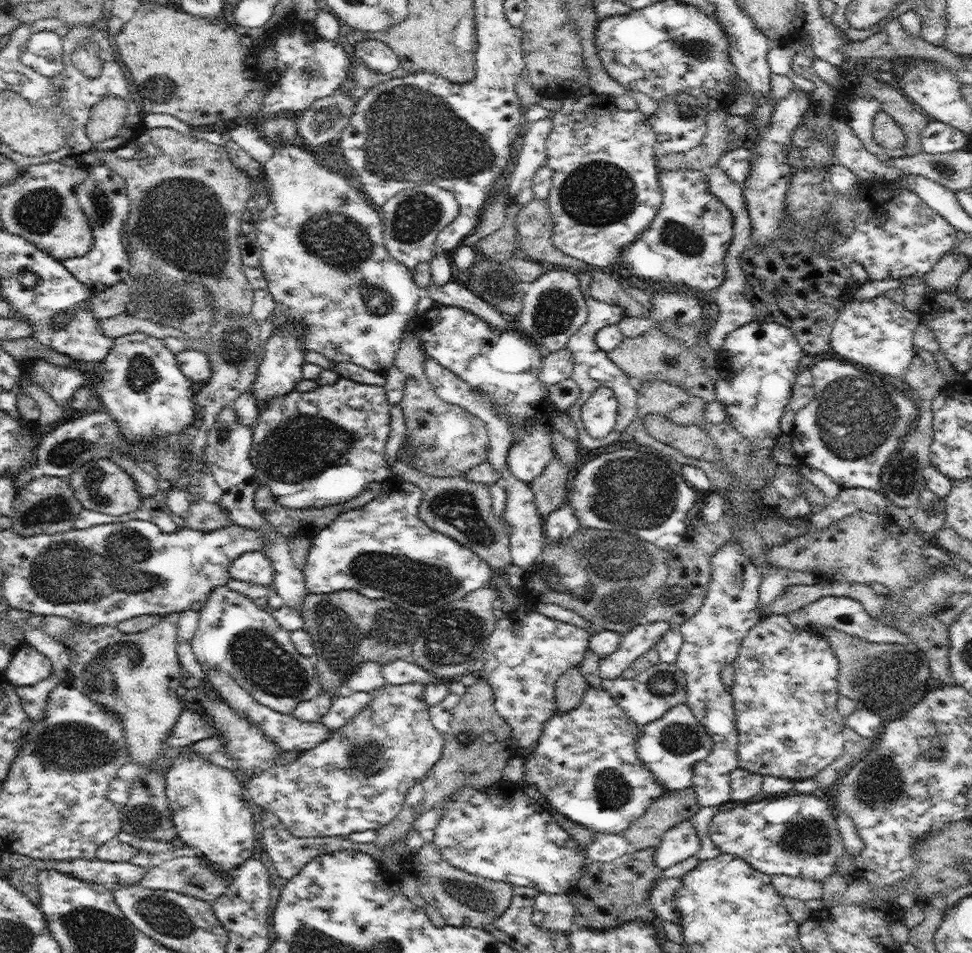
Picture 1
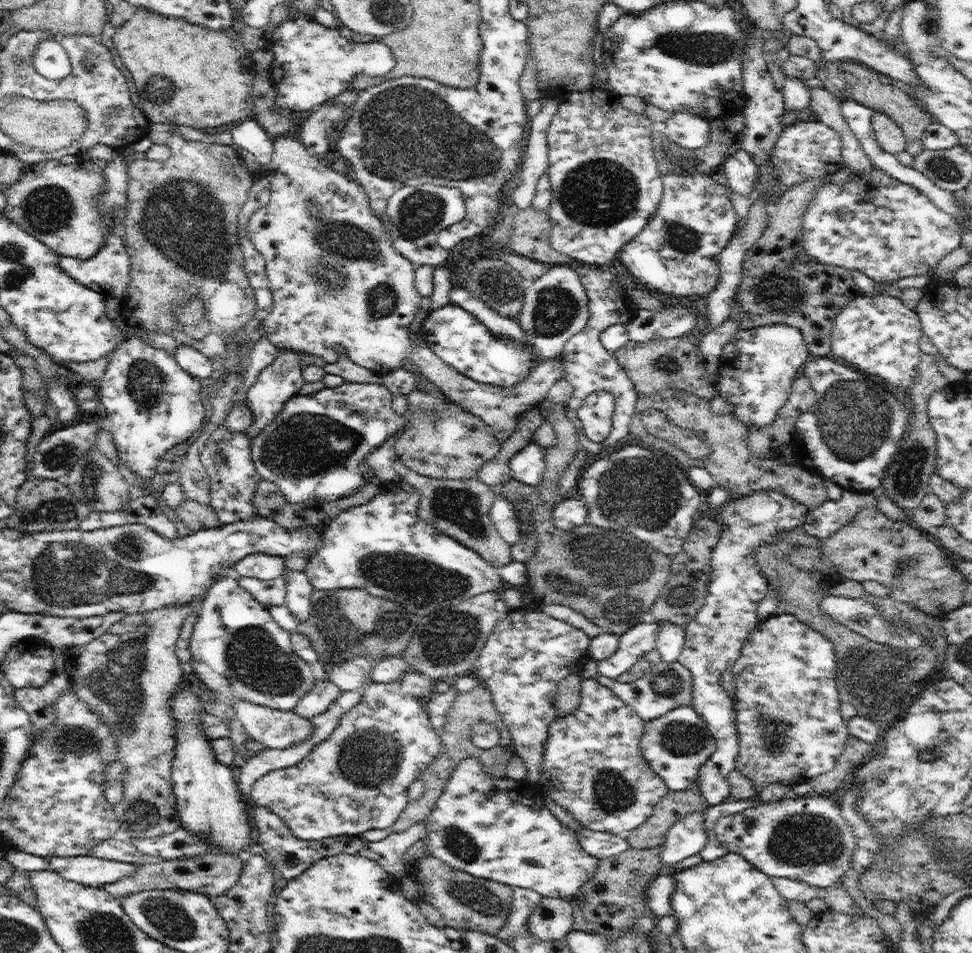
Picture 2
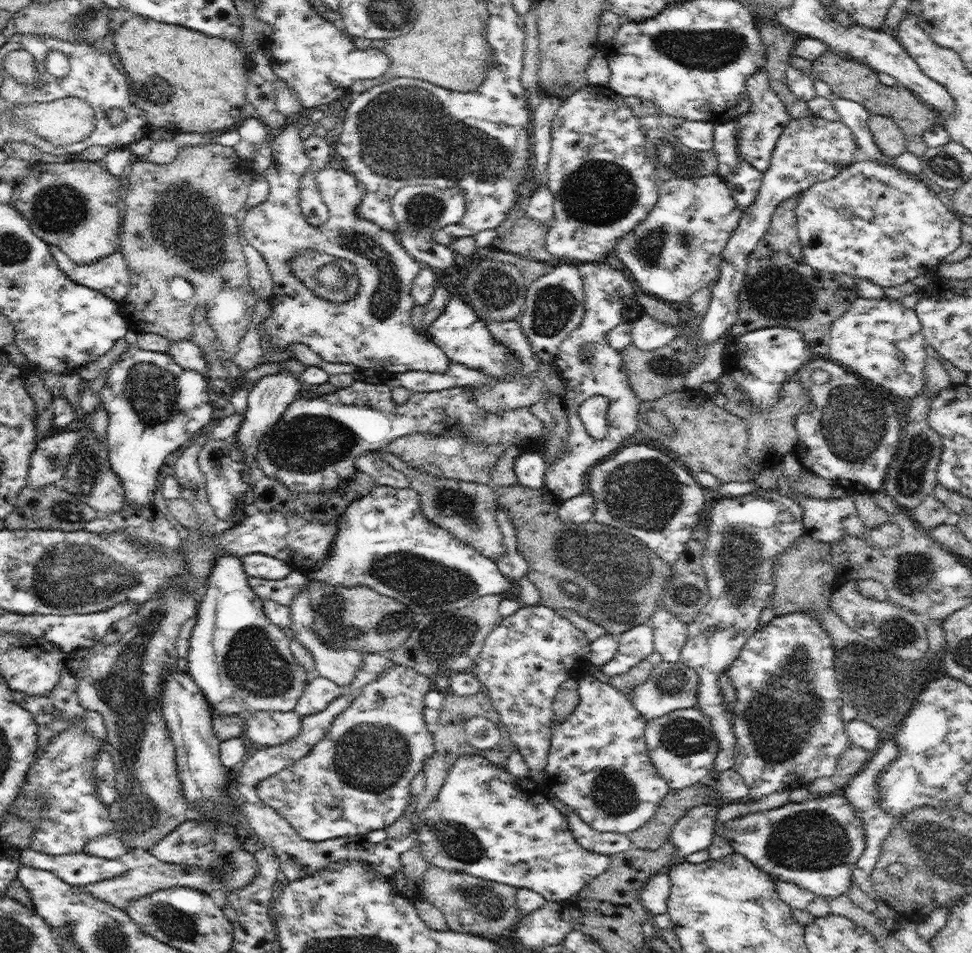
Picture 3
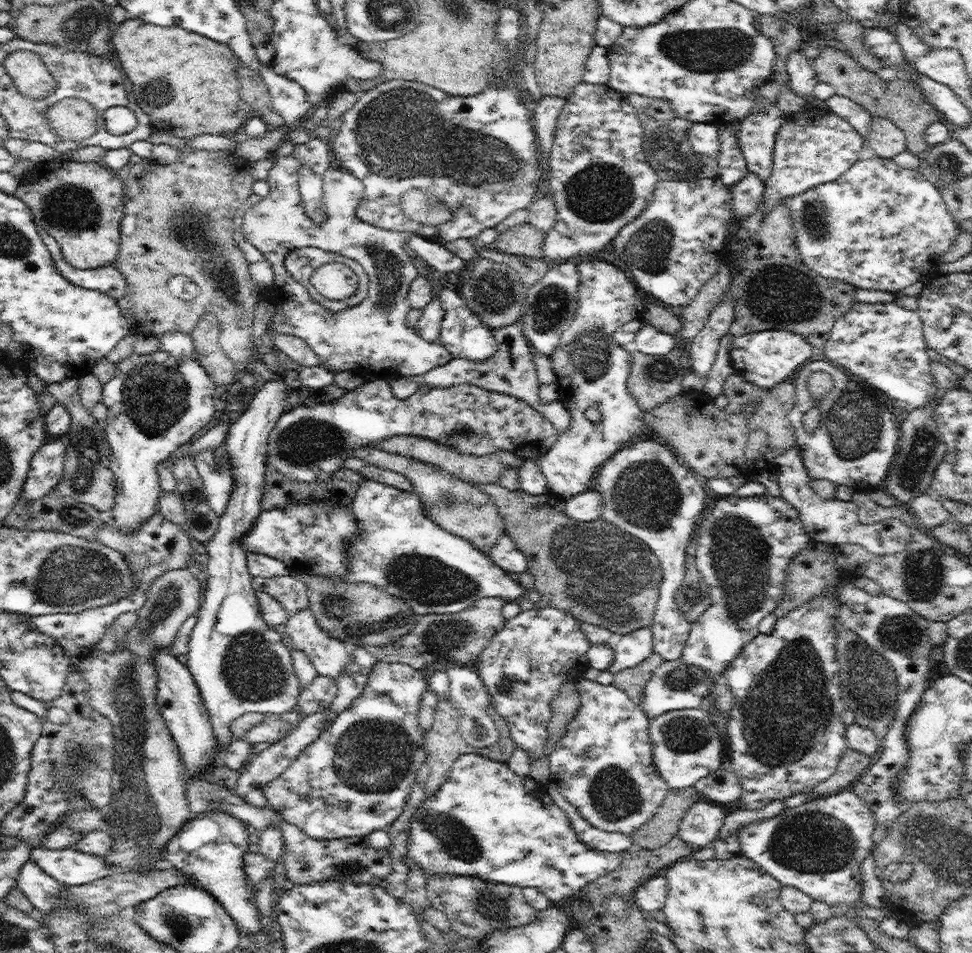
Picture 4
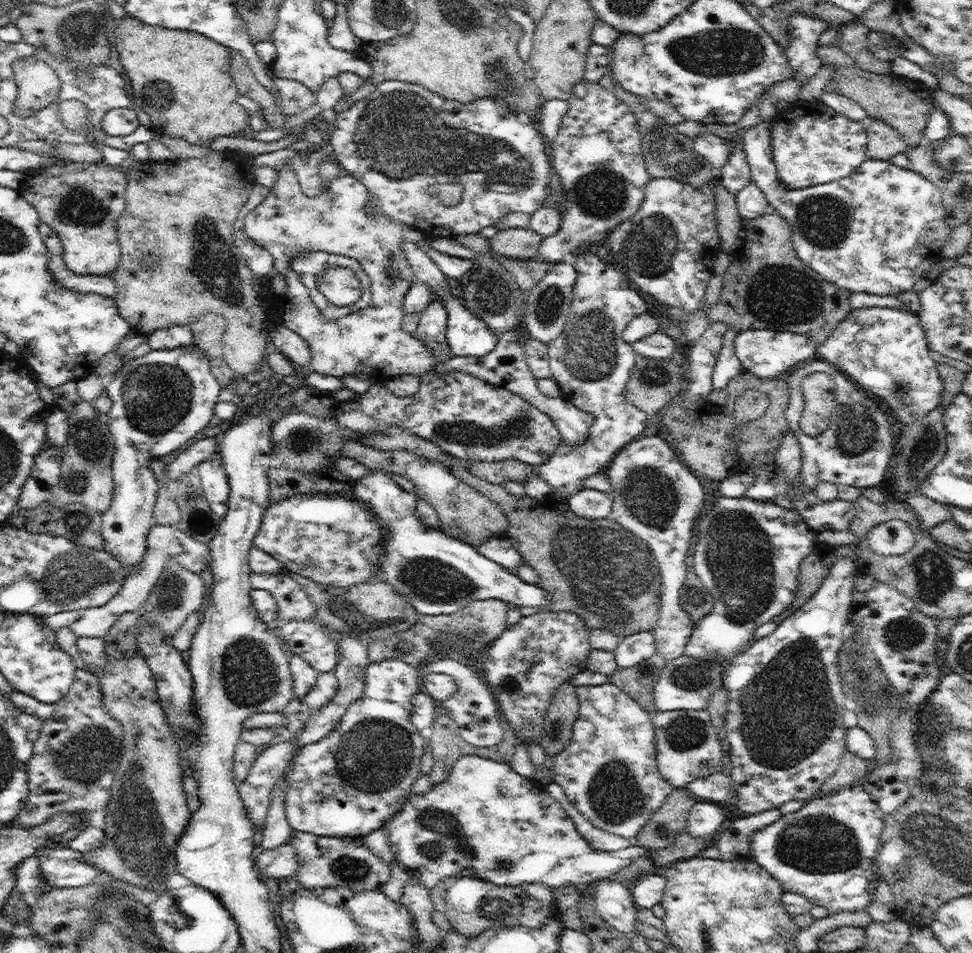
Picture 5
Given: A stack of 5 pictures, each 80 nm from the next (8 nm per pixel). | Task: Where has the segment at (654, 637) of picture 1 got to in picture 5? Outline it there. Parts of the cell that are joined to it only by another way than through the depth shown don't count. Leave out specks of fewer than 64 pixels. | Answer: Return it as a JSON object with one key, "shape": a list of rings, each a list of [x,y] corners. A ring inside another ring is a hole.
{"shape":[[[651,630],[632,633],[620,639],[615,651],[615,662],[619,669],[626,669],[651,658],[657,653],[655,638]]]}

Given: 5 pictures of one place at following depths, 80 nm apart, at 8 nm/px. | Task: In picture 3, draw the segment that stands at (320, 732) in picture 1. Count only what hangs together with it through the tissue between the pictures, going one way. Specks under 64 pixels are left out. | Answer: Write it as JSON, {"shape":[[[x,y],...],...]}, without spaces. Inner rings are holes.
{"shape":[[[250,711],[244,735],[256,747],[273,747],[291,741],[299,735],[303,718],[295,711]]]}

